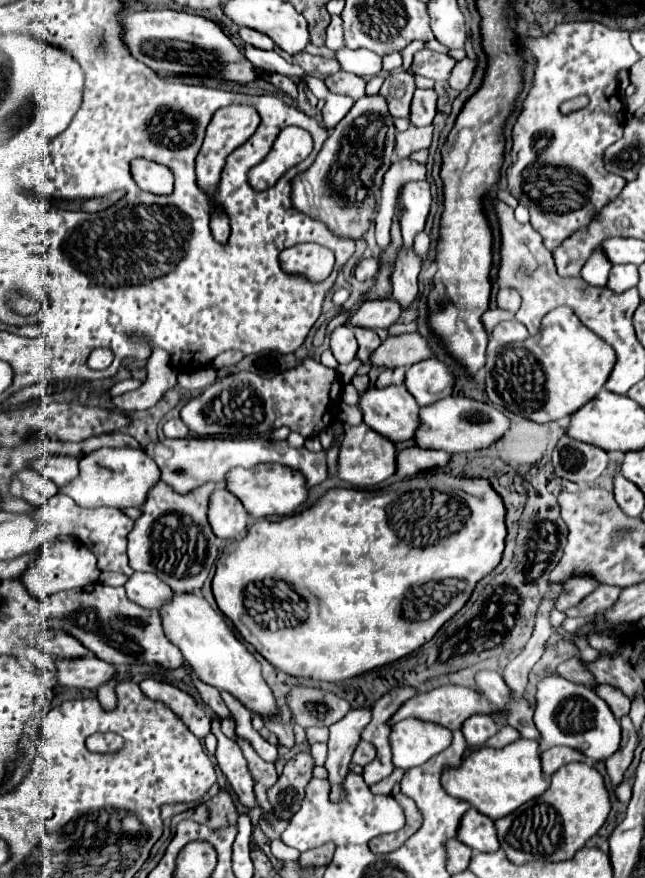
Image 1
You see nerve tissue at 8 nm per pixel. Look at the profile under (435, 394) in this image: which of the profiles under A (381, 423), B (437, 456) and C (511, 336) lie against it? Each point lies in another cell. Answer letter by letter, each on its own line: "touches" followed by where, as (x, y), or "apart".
A: touches (412, 395)
B: apart
C: apart

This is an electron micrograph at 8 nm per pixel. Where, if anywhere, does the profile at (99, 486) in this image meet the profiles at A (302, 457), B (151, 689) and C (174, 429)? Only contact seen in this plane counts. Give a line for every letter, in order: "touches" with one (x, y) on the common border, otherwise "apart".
A: touches (154, 462)
B: apart
C: apart

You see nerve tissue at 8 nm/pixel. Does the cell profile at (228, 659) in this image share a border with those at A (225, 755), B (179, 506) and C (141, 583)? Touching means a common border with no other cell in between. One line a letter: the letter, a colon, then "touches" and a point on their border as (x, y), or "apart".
A: apart
B: touches (187, 592)
C: touches (167, 601)

